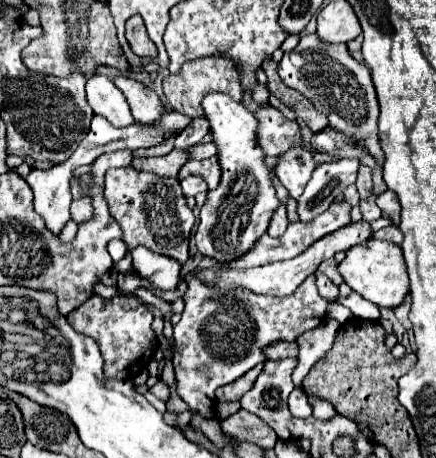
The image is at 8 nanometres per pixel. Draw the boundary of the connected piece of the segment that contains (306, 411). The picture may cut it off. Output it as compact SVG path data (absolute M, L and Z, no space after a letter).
M295 388L289 396L289 410L297 418L309 418L311 416L311 406L307 402L307 396L301 388Z

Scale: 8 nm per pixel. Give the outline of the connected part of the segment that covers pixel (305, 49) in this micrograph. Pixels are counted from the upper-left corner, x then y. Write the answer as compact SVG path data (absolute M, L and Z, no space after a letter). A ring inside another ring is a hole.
M315 34L303 36L295 50L283 54L283 60L279 62L279 76L289 88L295 88L307 96L319 112L329 112L329 128L341 132L347 138L355 138L355 144L367 150L375 158L377 166L383 168L385 156L377 138L379 104L371 74L365 64L351 56L347 44L325 44Z

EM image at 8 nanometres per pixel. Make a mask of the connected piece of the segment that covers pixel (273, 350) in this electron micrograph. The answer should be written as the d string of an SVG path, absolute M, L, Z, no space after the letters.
M276 342L271 344L267 350L265 350L267 358L269 360L283 360L285 358L297 357L298 356L298 344L297 342Z

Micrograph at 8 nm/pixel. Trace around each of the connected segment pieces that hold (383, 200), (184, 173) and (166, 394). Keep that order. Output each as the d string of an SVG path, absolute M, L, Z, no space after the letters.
M387 190L387 192L385 192L383 196L379 196L375 202L377 202L377 206L383 210L383 214L387 214L387 216L391 218L391 222L393 222L395 226L399 226L399 222L401 222L401 206L399 206L399 200L397 200L395 192Z
M213 156L213 158L207 158L207 160L189 160L181 172L179 172L179 178L187 178L187 176L201 176L209 190L215 190L221 182L221 164L219 164L219 158Z
M159 380L157 384L149 388L149 392L157 398L161 398L163 402L169 402L171 400L171 386L167 386L163 380Z

